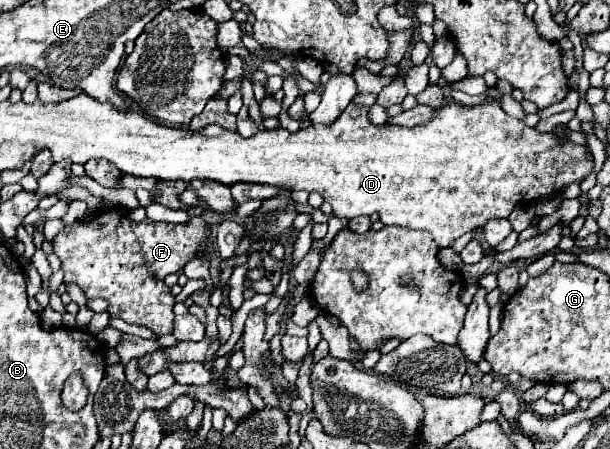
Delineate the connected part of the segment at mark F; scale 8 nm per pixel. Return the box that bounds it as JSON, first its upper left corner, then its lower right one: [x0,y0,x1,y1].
[53,206,207,336]

